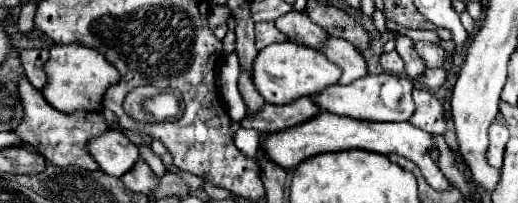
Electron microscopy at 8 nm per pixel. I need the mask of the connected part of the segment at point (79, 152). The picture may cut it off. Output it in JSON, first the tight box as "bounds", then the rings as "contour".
{"bounds":[16,78,108,170],"contour":[[[26,78],[20,82],[20,96],[24,106],[24,120],[16,128],[16,134],[30,146],[30,150],[42,154],[54,166],[78,166],[84,170],[98,170],[96,160],[90,156],[86,144],[98,138],[102,132],[108,130],[108,124],[102,114],[98,112],[76,112],[76,114],[62,114],[56,108],[50,108],[42,92],[38,92]]]}

